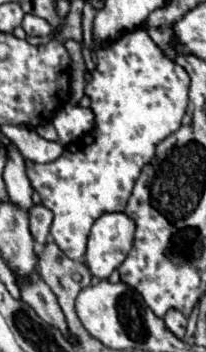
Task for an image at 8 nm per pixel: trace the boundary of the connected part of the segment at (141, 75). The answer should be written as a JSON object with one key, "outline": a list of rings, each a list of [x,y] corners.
{"outline":[[[145,28],[123,32],[119,38],[103,44],[95,56],[97,66],[91,72],[91,82],[85,86],[85,94],[91,98],[91,110],[97,118],[95,128],[81,140],[65,146],[65,152],[55,162],[35,164],[27,170],[31,186],[39,192],[41,202],[53,212],[51,236],[61,252],[71,260],[83,260],[89,230],[101,214],[107,210],[125,210],[141,168],[151,162],[155,146],[181,126],[189,104],[189,74],[161,52]]]}

